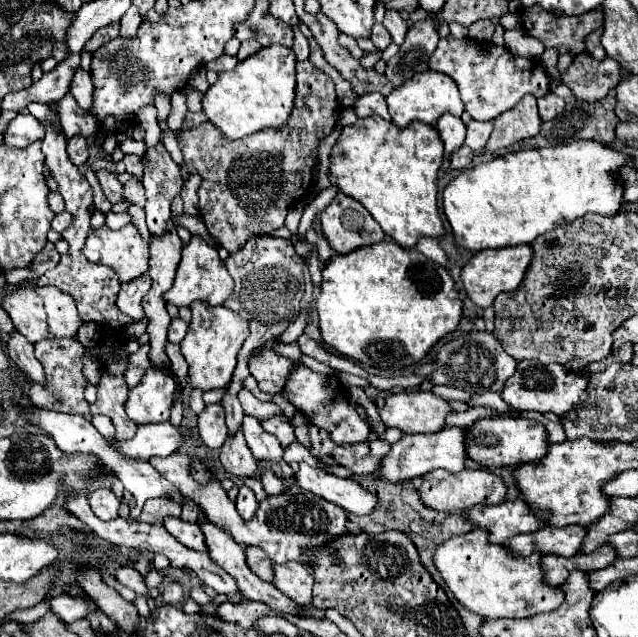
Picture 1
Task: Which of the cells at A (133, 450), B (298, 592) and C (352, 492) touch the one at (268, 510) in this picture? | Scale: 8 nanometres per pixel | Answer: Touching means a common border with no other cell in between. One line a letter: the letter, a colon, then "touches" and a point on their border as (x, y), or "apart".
A: touches (162, 456)
B: touches (294, 561)
C: touches (321, 497)

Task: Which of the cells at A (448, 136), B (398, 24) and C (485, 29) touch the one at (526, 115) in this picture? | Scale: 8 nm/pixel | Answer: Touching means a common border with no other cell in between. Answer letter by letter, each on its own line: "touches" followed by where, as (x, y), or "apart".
A: apart
B: apart
C: apart

